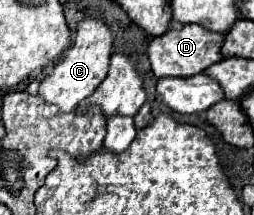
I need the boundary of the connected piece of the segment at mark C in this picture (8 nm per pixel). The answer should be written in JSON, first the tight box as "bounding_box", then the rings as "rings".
{"bounding_box":[38,17,112,113],"rings":[[[92,17],[80,21],[72,47],[62,55],[54,71],[40,83],[38,95],[46,103],[56,105],[60,113],[74,111],[76,105],[82,99],[90,97],[96,91],[96,87],[104,81],[110,65],[110,55],[112,55],[112,31],[104,25],[104,21],[92,19]]]}

